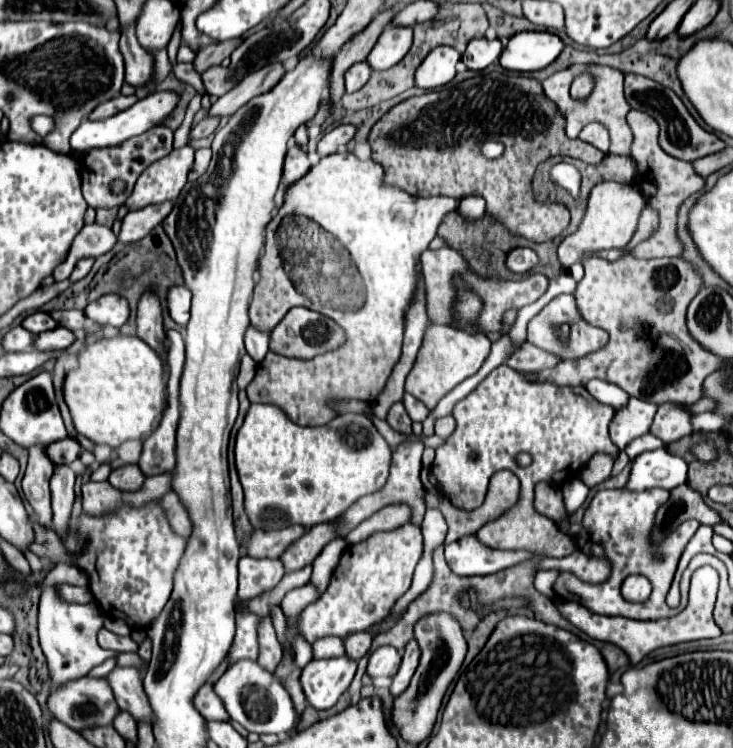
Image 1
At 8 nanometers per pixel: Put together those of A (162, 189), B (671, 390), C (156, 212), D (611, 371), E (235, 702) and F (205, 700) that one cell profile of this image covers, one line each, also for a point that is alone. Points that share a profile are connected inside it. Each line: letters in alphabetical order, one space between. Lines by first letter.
A
B D
C
E
F

